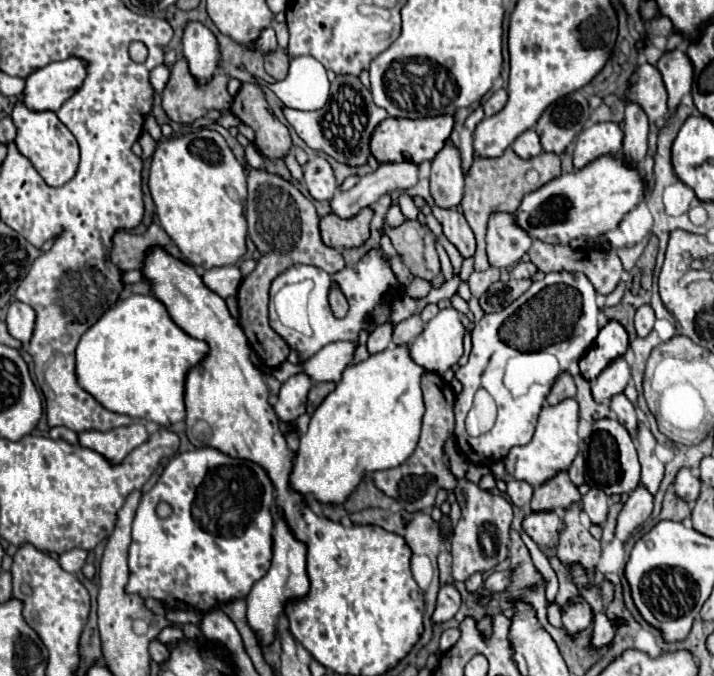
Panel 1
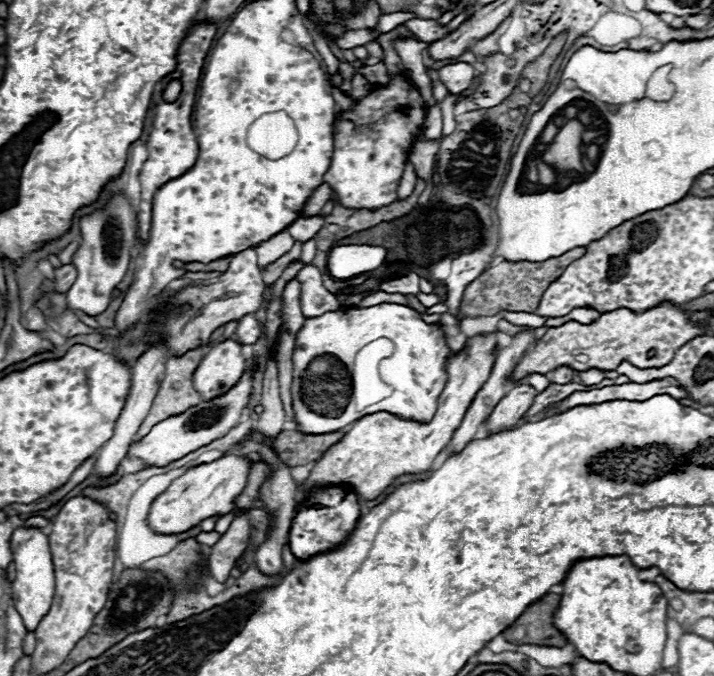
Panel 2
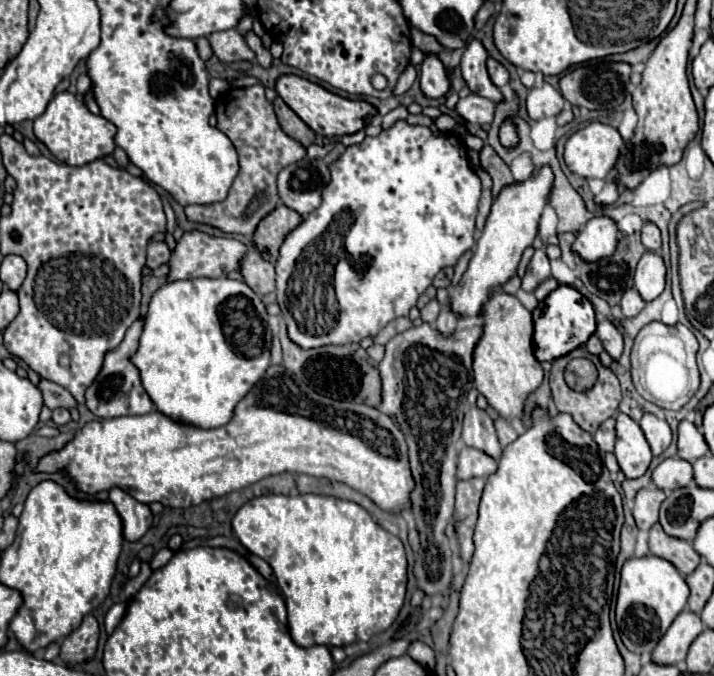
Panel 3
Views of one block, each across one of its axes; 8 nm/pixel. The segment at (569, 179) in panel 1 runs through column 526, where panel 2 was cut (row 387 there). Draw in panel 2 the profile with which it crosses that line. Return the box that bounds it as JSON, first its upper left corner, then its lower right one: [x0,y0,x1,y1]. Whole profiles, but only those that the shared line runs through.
[192,340,246,400]

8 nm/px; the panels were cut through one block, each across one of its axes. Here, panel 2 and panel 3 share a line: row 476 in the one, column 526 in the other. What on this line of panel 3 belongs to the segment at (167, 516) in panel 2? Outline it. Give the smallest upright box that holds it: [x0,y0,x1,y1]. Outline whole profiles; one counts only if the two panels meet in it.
[450,166,554,316]

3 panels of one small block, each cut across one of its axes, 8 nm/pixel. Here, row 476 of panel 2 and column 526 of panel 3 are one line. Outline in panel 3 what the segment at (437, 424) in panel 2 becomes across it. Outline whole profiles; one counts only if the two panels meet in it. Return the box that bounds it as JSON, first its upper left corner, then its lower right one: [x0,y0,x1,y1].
[472,290,544,418]

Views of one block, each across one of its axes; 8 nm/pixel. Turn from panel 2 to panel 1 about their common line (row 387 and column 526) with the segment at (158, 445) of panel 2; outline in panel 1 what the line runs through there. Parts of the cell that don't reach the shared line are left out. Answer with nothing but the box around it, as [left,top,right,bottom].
[486,214,532,270]

